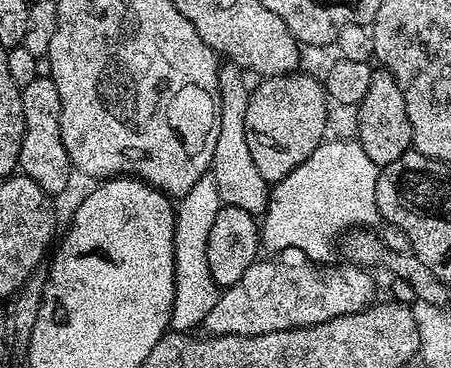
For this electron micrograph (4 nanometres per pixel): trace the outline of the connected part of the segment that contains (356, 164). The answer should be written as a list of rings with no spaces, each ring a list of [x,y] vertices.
[[[357,140],[329,141],[322,141],[320,148],[307,161],[299,164],[299,168],[295,168],[284,180],[272,187],[273,199],[270,200],[269,211],[265,214],[265,227],[262,225],[259,230],[266,251],[299,248],[308,258],[321,264],[332,252],[333,237],[337,233],[340,235],[350,228],[369,228],[374,225],[373,221],[378,221],[375,188],[379,167],[368,158]]]

